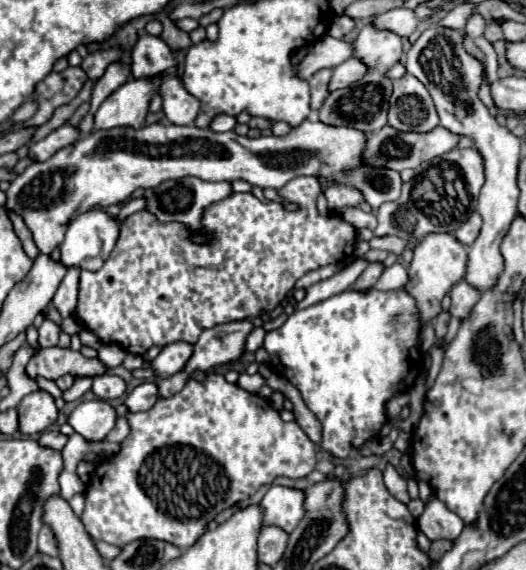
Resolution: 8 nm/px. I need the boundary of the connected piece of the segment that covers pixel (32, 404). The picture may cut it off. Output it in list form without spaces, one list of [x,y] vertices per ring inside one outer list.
[[[34,391],[26,395],[18,405],[20,431],[24,435],[36,435],[46,431],[58,419],[58,407],[48,391]]]

